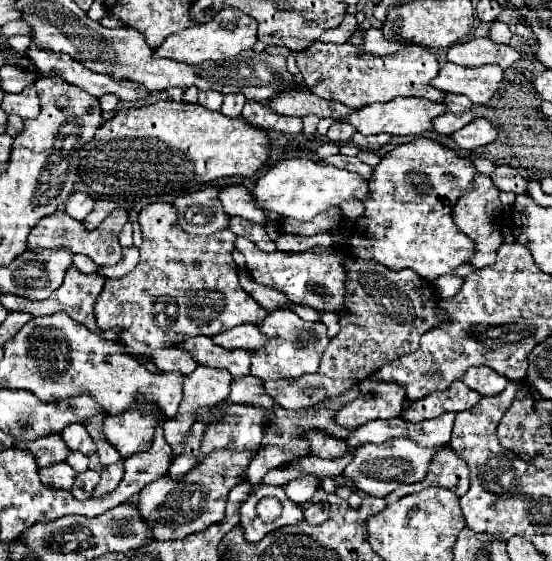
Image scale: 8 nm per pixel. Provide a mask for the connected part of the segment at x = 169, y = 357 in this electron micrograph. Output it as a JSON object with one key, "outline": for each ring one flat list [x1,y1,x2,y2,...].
{"outline":[[167,347,165,351,151,351,145,355,149,355,153,363,165,373,179,371,183,375,189,375,195,367,199,367,199,363,193,363,193,355,189,355,189,351,183,347]]}

